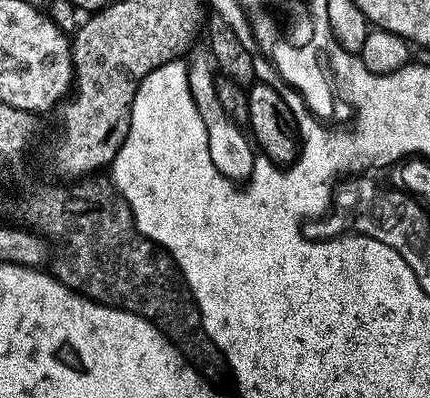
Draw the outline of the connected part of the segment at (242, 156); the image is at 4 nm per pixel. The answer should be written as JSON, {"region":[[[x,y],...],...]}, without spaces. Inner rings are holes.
{"region":[[[203,55],[193,56],[191,63],[186,64],[186,68],[187,84],[191,90],[193,101],[197,105],[197,113],[201,113],[209,157],[213,161],[213,165],[217,165],[217,169],[226,179],[246,181],[250,179],[251,171],[255,167],[256,148],[253,146],[248,132],[244,128],[238,127],[233,121],[229,121],[229,113],[225,113],[224,107],[217,98],[217,89],[215,88],[216,72],[213,70],[208,56]]]}

